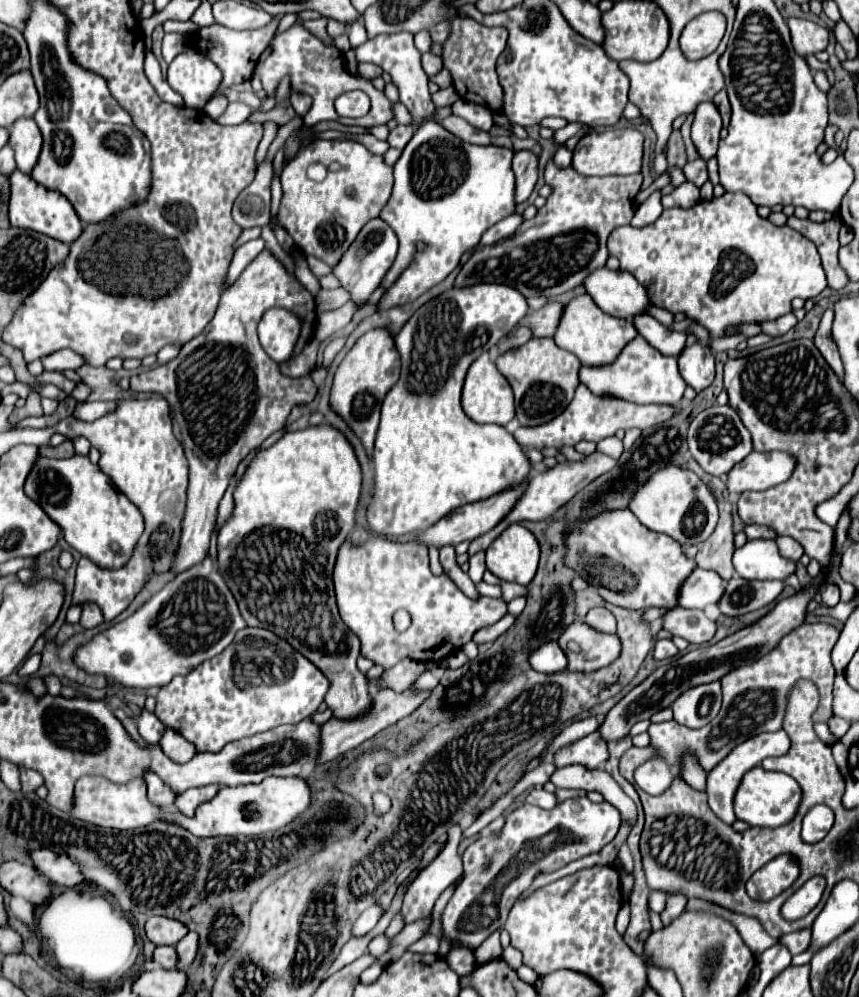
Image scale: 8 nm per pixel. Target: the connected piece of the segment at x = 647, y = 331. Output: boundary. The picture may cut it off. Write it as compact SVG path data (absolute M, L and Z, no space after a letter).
M637 314L633 318L633 326L661 354L679 356L681 350L685 348L685 340L687 340L685 332L675 332L653 320L649 314Z

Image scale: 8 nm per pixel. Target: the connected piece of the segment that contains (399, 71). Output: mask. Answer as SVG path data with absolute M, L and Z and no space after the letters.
M397 32L397 34L381 34L373 40L367 40L365 44L353 48L357 62L373 62L379 64L387 74L391 74L393 82L399 88L401 94L401 104L407 106L413 126L419 126L427 118L433 118L435 114L435 104L431 100L429 92L429 79L421 68L421 52L413 44L413 34L411 32Z

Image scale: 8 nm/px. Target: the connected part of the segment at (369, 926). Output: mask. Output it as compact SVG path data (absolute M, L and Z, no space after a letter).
M369 906L369 910L363 910L357 920L353 922L353 938L359 938L359 936L365 936L367 932L371 932L375 928L375 924L379 922L379 916L381 916L381 910L377 906Z

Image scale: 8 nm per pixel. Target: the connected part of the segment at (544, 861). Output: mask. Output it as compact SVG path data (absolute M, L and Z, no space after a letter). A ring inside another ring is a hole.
M571 798L565 800L563 804L555 806L553 810L541 810L537 806L531 804L523 804L519 808L515 808L509 816L507 822L501 830L501 836L481 836L479 840L475 840L463 854L463 868L465 868L465 878L459 884L459 888L453 892L451 900L447 902L443 914L441 914L441 928L443 928L443 940L445 942L459 942L463 948L475 950L489 934L493 934L495 930L499 930L505 920L509 910L513 908L515 900L519 898L519 894L523 890L527 890L533 882L533 878L539 872L555 872L563 866L567 866L569 862L583 858L587 854L599 852L605 844L609 844L617 830L619 830L619 814L617 810L613 810L613 806L609 806L607 802L599 802L593 804L587 798ZM489 860L489 870L481 870L481 866L485 866L485 862Z

